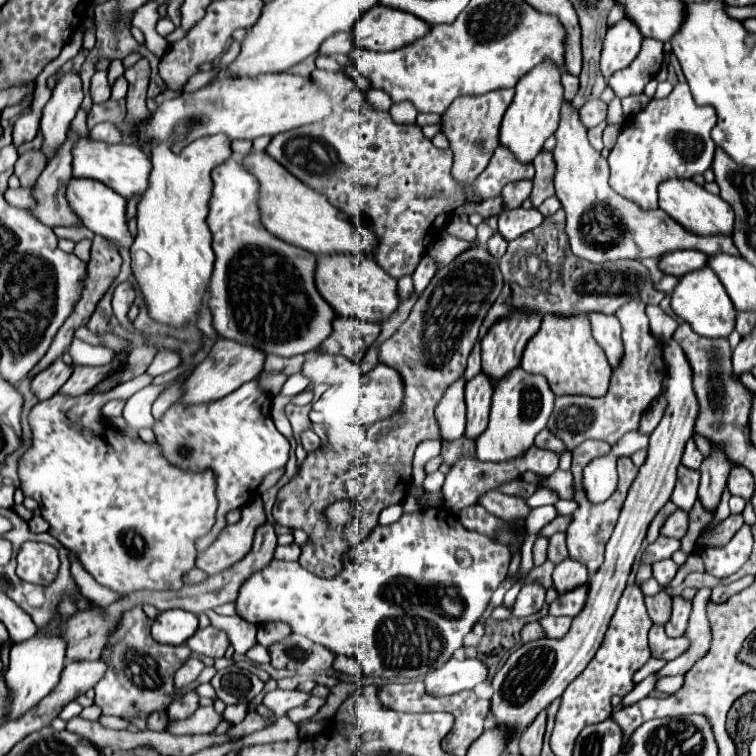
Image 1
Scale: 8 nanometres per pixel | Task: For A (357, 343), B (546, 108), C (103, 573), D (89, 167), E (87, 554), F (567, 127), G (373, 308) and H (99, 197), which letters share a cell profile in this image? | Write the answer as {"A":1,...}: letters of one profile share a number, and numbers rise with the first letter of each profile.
{"A":1,"B":2,"C":3,"D":4,"E":3,"F":5,"G":6,"H":7}

